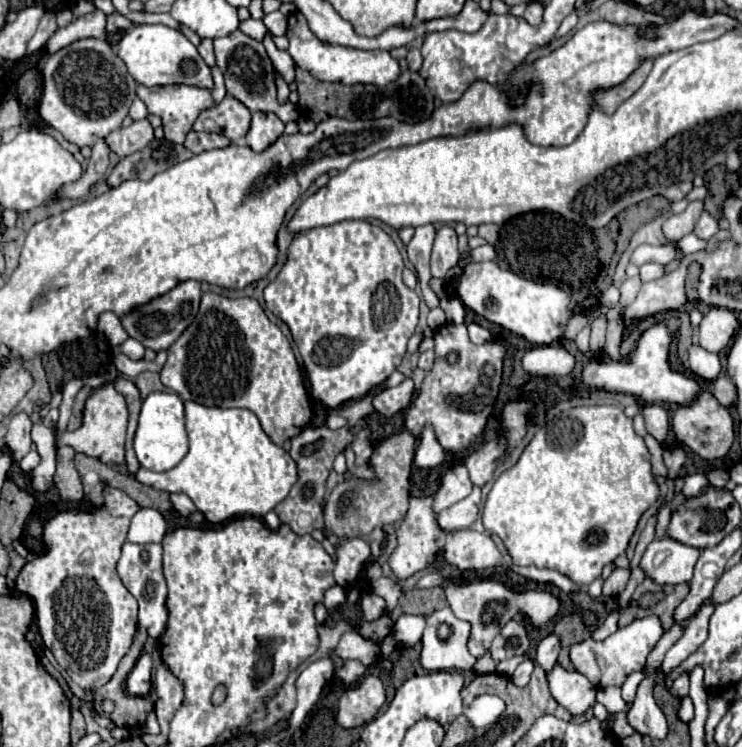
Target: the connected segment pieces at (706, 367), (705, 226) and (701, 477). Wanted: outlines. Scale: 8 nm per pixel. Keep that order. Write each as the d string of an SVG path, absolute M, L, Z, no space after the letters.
M691 345L691 349L689 349L689 369L695 375L699 375L701 379L713 381L721 371L719 357L715 353L705 351L701 345Z
M703 211L701 217L699 217L699 221L697 221L697 225L695 225L695 231L693 231L693 233L695 233L699 239L709 239L709 237L713 237L717 231L719 231L717 221L715 221L707 211Z
M697 473L694 475L689 475L684 478L684 485L682 487L681 493L685 497L692 497L695 495L699 495L705 487L709 485L709 481L707 481L707 477L703 473Z

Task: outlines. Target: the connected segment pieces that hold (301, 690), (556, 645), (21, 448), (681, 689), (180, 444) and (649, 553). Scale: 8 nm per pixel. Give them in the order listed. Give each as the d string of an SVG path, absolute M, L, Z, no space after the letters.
M319 659L313 661L297 679L297 707L293 709L291 717L289 717L289 729L297 729L307 711L317 703L321 689L327 681L333 679L333 671L335 671L335 663L331 659Z
M551 633L551 635L547 635L547 637L539 643L539 647L537 647L537 659L535 659L535 661L537 661L545 671L549 671L549 669L553 667L553 663L557 661L559 649L561 649L559 635L557 635L557 633Z
M13 413L11 415L11 421L9 421L9 431L7 435L3 437L5 445L11 449L13 453L13 459L15 461L21 461L23 455L29 453L31 449L31 419L27 413Z
M681 673L675 681L673 681L673 693L677 695L677 697L687 697L687 693L689 693L689 673Z
M151 393L141 407L139 427L135 433L135 453L141 467L151 471L169 471L187 455L187 431L183 401L175 393Z
M653 539L647 545L639 567L645 571L645 577L659 585L687 583L699 555L699 549L687 547L675 539Z

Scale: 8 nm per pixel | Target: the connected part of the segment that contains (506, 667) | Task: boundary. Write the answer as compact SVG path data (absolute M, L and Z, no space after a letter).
M517 655L517 657L511 657L511 659L507 659L507 661L501 661L501 663L497 665L497 671L499 671L501 675L507 675L507 677L509 677L523 659L527 659L527 655Z

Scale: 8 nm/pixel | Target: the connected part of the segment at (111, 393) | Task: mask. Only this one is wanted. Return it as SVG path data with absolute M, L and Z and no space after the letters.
M103 381L99 387L93 387L85 407L83 407L83 423L79 429L75 429L73 433L65 431L57 437L57 447L69 445L73 447L77 453L85 453L89 457L97 457L107 465L113 463L123 463L123 455L125 455L125 435L127 435L127 403L125 397L115 389L113 381Z

